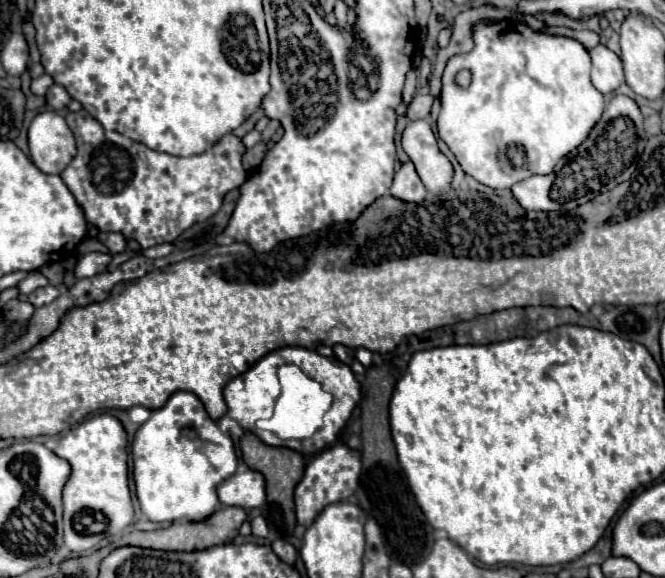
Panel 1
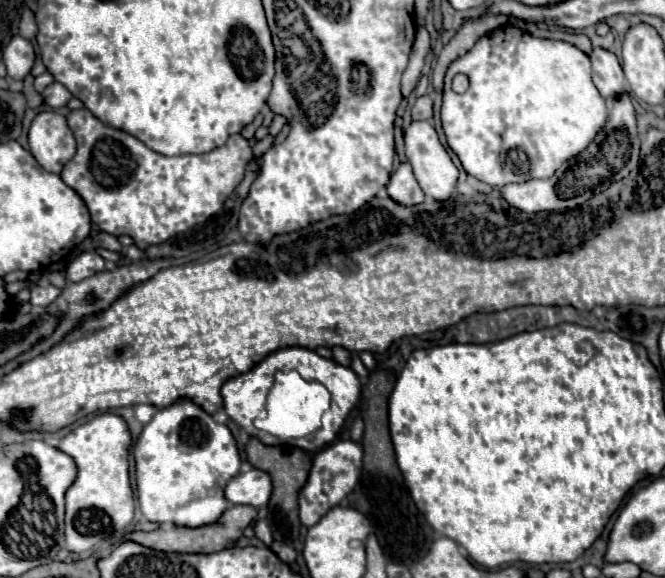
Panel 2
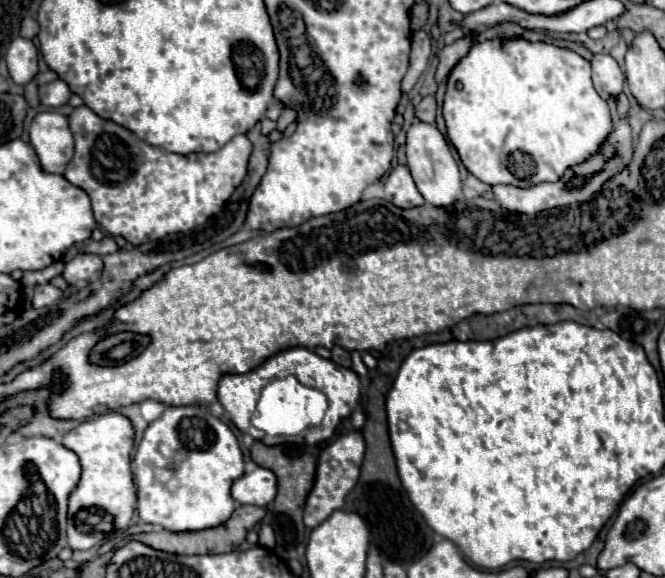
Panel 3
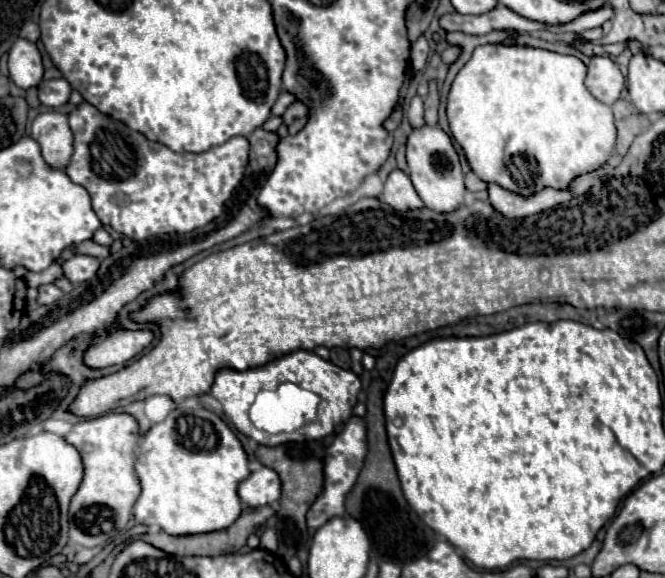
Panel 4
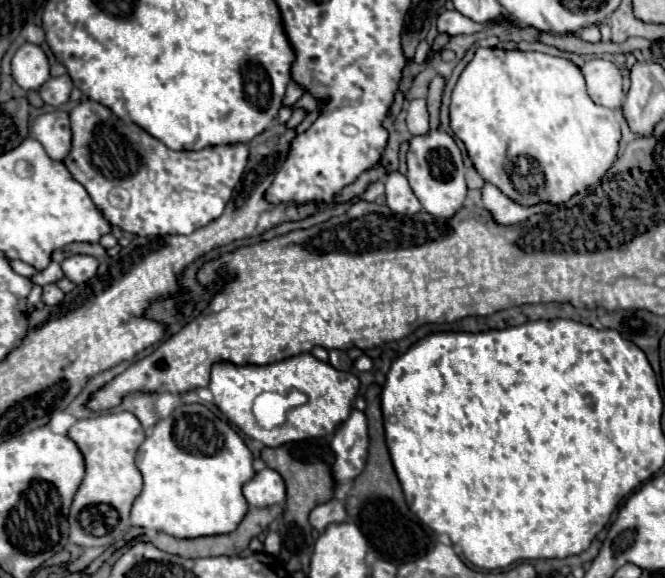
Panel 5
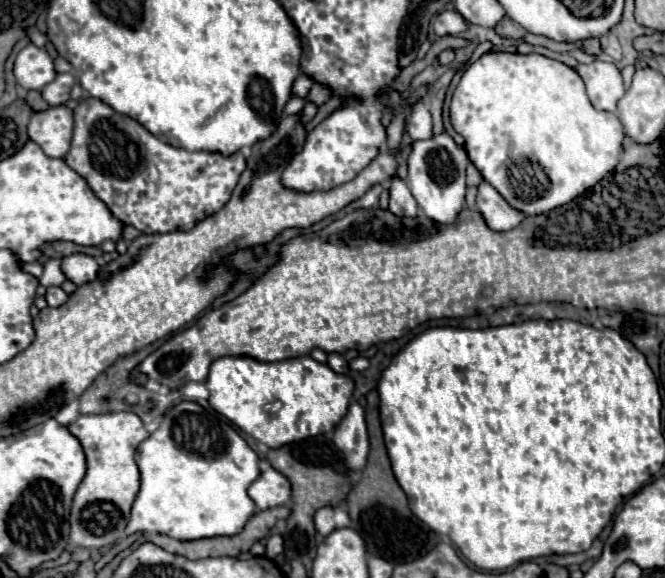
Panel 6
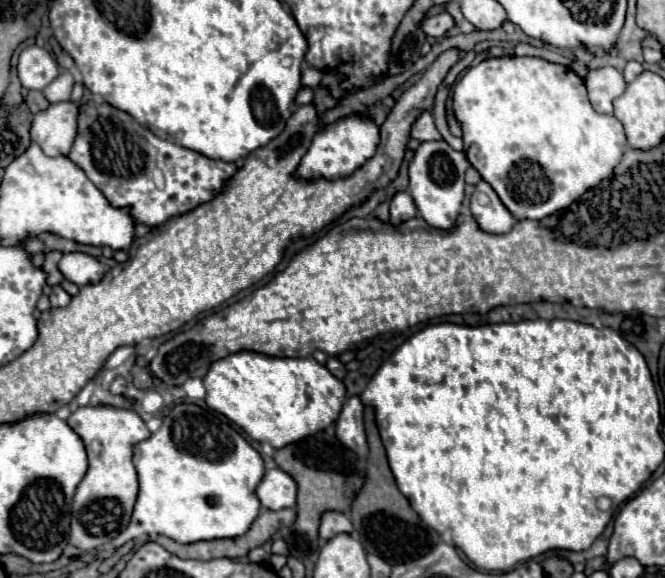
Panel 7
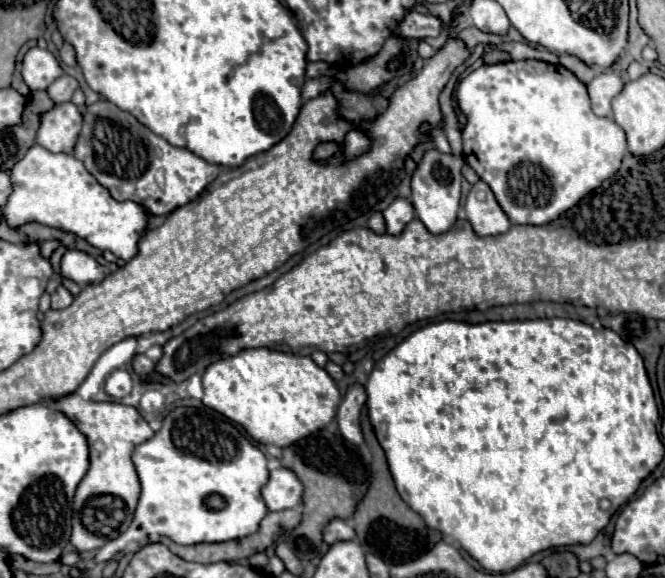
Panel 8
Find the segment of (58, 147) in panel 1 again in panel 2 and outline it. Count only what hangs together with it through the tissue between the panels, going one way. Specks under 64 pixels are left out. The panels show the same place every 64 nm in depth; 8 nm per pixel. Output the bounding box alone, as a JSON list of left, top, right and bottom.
[28,112,76,174]

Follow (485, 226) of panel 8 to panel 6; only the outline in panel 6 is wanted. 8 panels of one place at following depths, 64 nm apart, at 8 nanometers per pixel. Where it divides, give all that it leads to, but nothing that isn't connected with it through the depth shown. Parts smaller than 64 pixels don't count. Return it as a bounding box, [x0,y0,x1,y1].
[476,182,524,232]

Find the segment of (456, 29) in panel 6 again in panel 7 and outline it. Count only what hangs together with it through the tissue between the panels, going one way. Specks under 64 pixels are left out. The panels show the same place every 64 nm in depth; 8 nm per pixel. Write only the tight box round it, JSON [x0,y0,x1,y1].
[420,12,454,38]

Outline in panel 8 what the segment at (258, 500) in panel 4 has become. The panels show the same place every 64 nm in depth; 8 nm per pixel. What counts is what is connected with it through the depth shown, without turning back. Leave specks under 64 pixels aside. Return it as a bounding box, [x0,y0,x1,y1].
[262,468,304,510]

